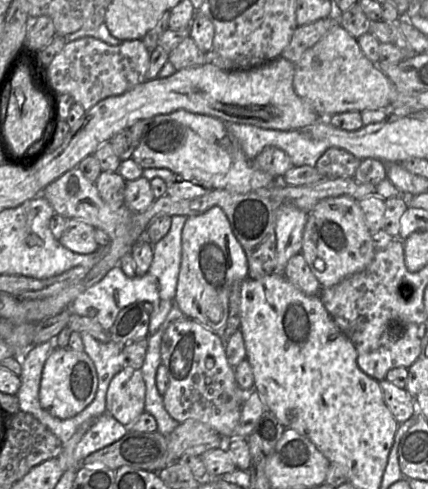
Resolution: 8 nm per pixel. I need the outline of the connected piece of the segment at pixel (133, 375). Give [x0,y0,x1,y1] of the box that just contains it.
[106,367,145,425]

